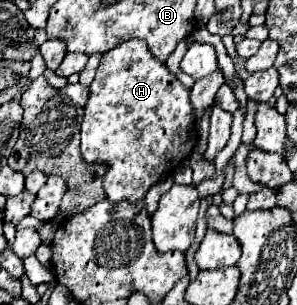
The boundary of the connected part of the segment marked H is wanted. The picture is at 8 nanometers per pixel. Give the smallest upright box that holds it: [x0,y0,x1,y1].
[80,40,198,202]

